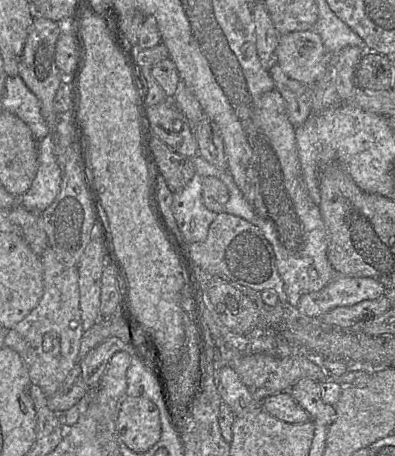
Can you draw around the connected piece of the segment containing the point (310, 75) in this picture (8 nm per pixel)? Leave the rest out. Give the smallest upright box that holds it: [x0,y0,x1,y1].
[274,30,328,86]

